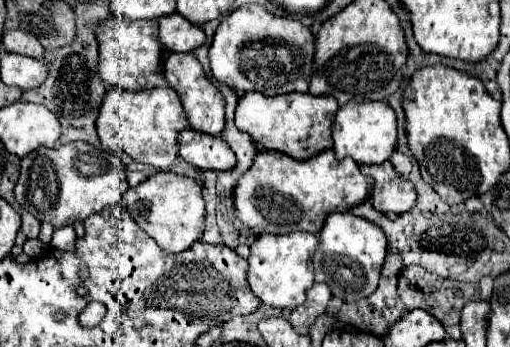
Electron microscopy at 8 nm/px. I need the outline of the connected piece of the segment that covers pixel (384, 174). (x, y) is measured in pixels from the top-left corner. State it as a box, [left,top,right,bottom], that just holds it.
[360,162,416,214]

